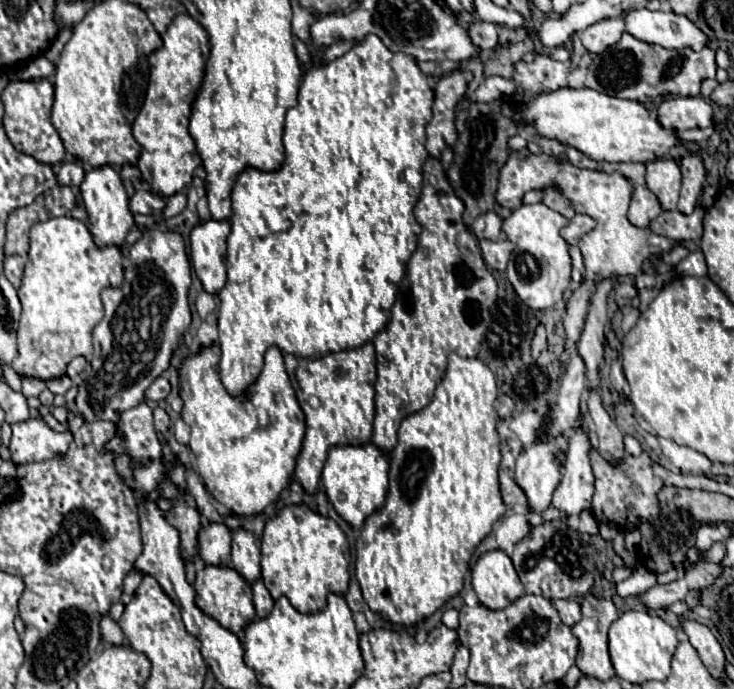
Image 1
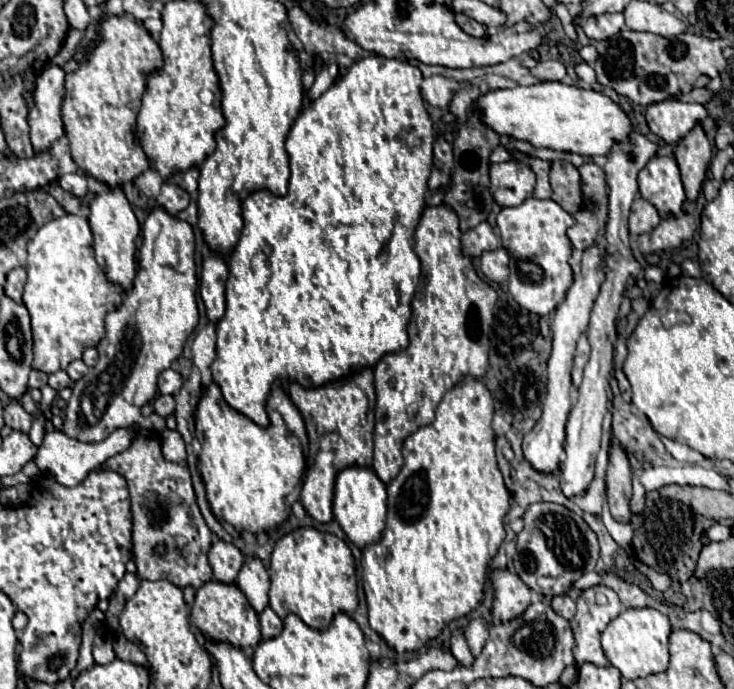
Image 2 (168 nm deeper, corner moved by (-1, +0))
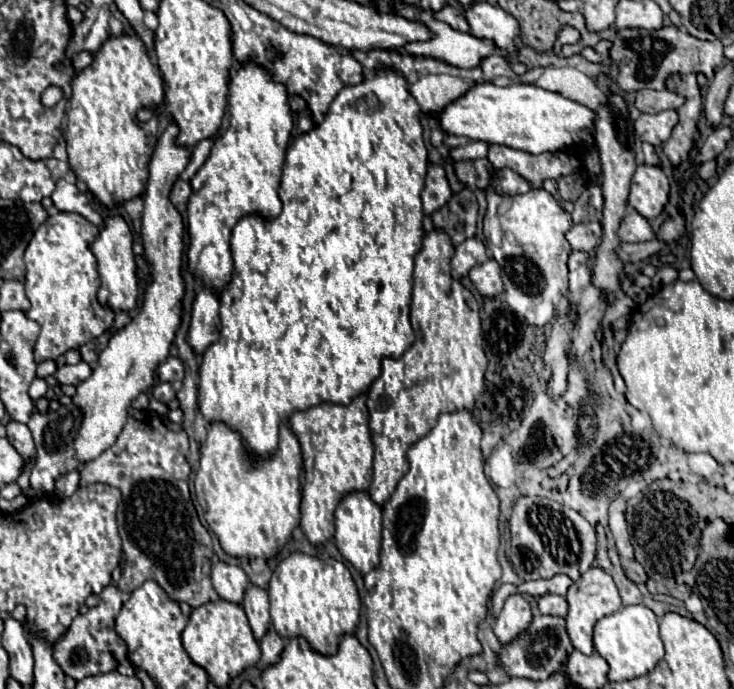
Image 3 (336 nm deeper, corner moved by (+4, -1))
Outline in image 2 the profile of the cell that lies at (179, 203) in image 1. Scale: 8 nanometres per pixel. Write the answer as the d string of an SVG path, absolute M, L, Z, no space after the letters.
M190 167L188 171L184 171L180 187L186 189L188 193L192 193L192 195L196 193L196 189L198 189L198 167Z

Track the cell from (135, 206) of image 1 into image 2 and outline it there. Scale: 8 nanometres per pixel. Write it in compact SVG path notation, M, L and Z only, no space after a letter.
M164 183L164 189L156 197L156 203L162 205L168 213L176 215L176 213L180 213L182 209L188 207L190 195L180 185L176 185L176 183Z

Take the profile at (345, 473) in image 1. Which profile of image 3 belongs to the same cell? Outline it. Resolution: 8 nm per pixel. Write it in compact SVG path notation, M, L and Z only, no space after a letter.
M363 490L349 492L335 510L335 544L343 558L347 558L361 574L377 566L381 550L381 506Z

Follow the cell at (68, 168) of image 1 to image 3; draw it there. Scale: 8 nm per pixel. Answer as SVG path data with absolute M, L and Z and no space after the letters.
M57 180L57 186L55 186L55 192L51 194L51 200L53 204L57 206L57 210L61 212L75 212L75 214L81 214L85 216L91 224L101 224L101 216L91 208L87 196L83 192L79 192L79 188L67 180Z

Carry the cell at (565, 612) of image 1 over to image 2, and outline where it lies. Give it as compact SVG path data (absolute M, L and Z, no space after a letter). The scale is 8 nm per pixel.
M558 595L552 599L552 609L564 619L572 619L576 613L576 603L568 595Z

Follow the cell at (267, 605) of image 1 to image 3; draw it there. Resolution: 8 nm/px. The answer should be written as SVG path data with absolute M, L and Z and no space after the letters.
M273 628L267 630L267 634L259 640L259 644L261 644L261 654L263 654L261 656L263 664L273 664L273 660L277 660L277 656L281 654L281 648L285 646L283 638Z

